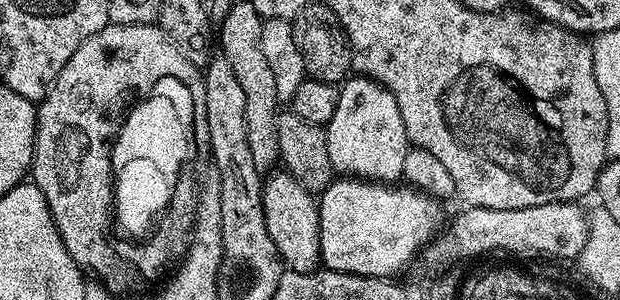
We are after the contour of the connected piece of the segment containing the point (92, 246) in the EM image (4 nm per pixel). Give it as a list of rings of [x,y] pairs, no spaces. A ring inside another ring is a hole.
[[[147,23],[147,55],[133,49],[139,41],[139,31],[125,31],[125,39],[117,37],[115,33],[117,31],[112,31],[107,26],[98,35],[92,35],[90,39],[83,41],[83,45],[75,49],[71,61],[63,65],[59,77],[50,85],[49,92],[37,107],[37,136],[33,146],[31,179],[47,201],[67,253],[82,269],[99,267],[99,261],[104,257],[101,244],[110,237],[109,223],[111,227],[111,212],[114,210],[113,142],[125,116],[138,102],[152,94],[155,83],[162,79],[173,79],[175,85],[182,86],[185,91],[183,99],[188,110],[201,111],[205,108],[205,80],[202,72],[193,67],[191,61],[183,57],[183,53],[169,55],[175,53],[175,45],[165,45],[165,35],[160,27]]]

